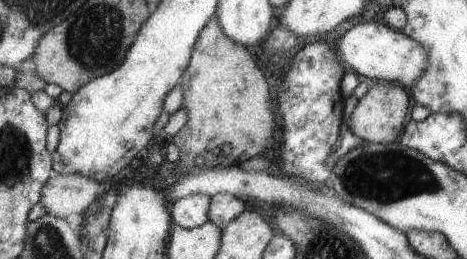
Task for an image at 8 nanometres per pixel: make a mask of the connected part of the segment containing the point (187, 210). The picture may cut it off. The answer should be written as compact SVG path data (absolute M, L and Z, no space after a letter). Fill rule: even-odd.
M193 194L176 200L171 207L174 224L185 229L195 229L210 221L212 197Z

